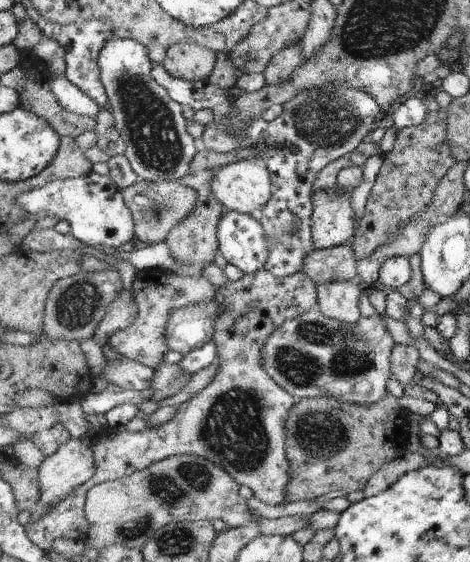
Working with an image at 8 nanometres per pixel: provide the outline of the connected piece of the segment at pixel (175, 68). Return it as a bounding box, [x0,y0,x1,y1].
[161,42,217,83]

